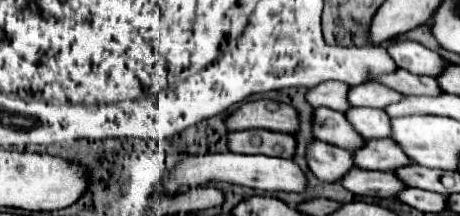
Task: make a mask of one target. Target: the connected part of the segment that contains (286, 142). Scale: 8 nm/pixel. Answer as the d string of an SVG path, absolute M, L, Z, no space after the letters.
M248 129L228 133L228 151L234 153L262 153L272 157L290 159L294 155L294 137L266 129Z

